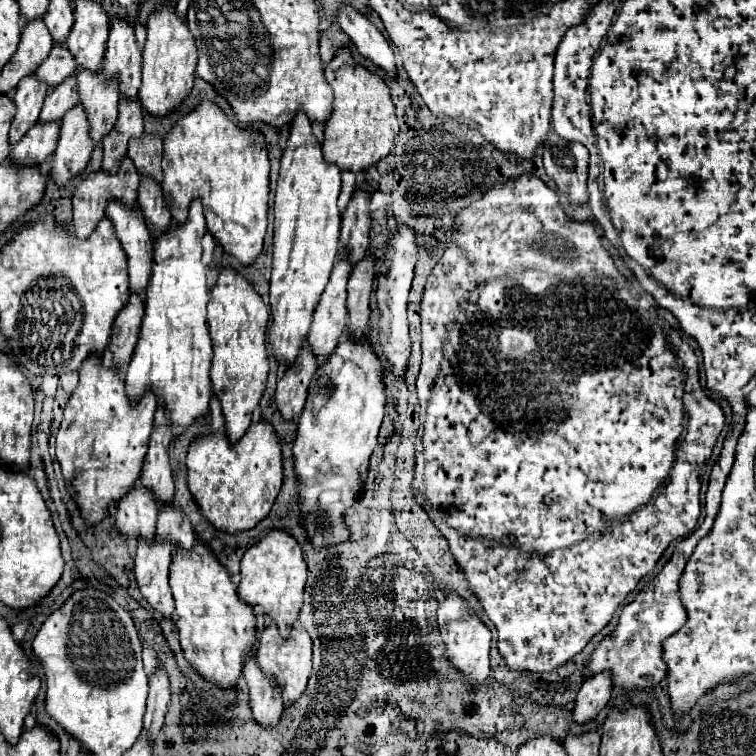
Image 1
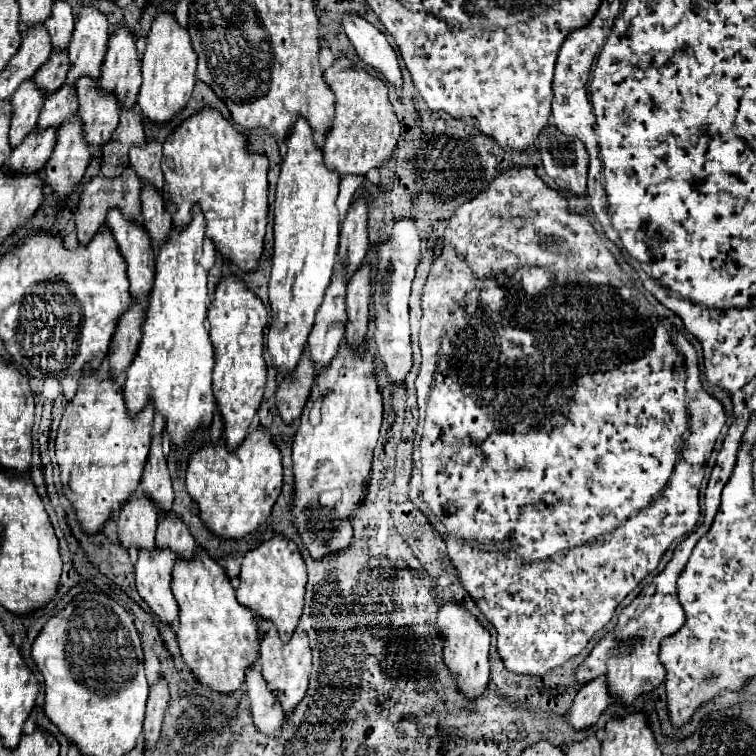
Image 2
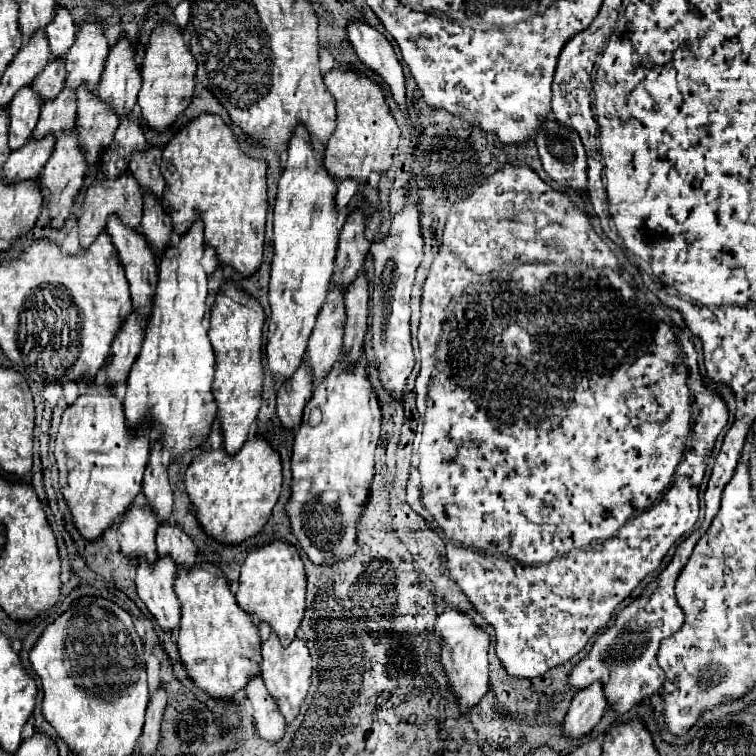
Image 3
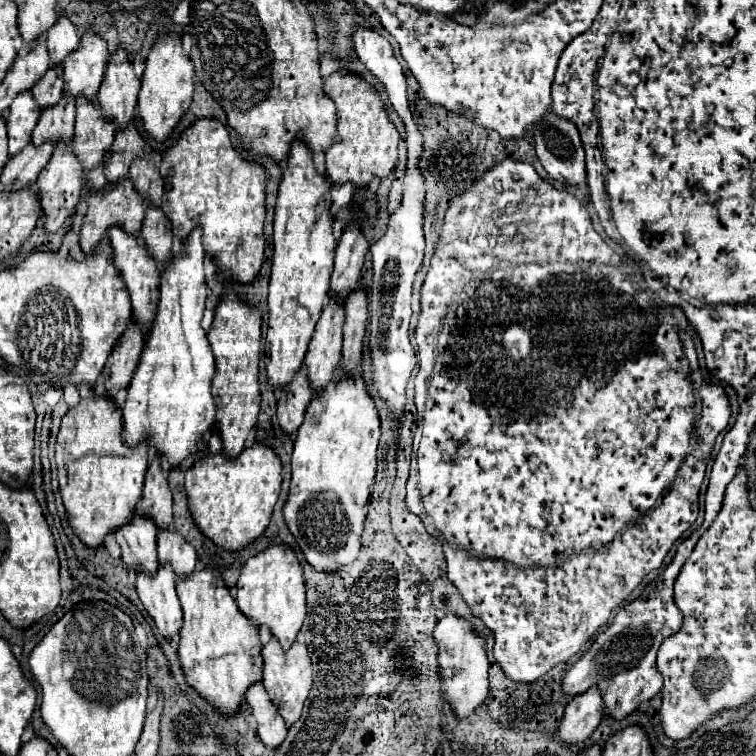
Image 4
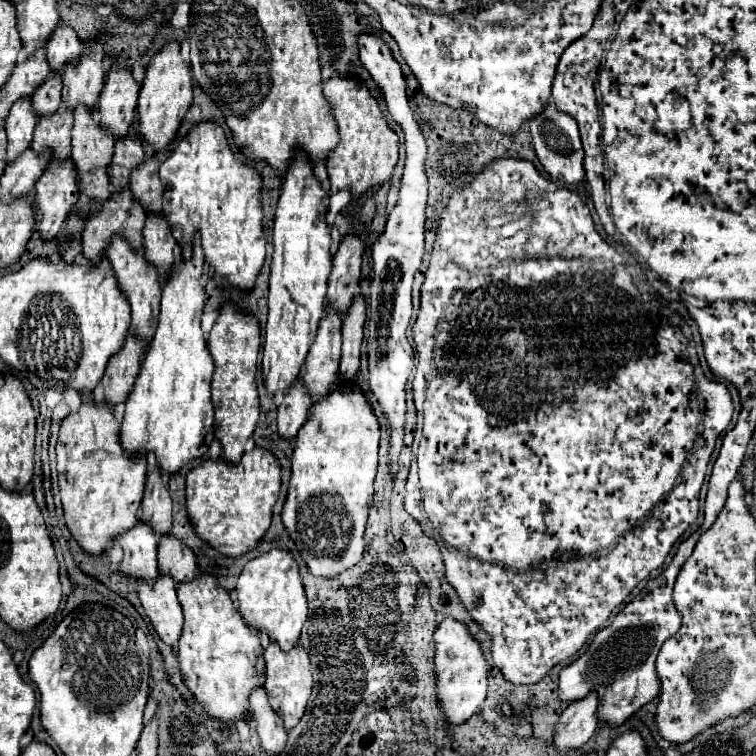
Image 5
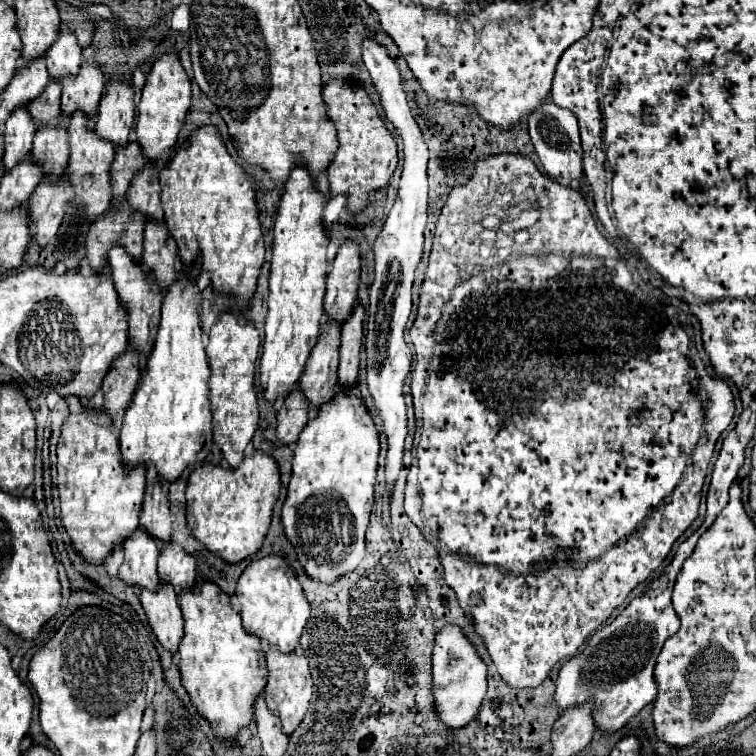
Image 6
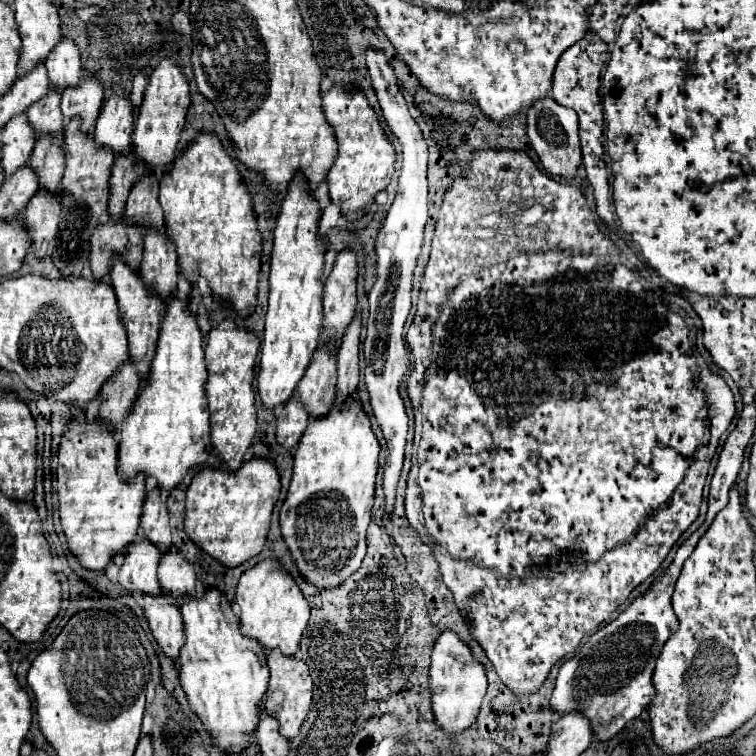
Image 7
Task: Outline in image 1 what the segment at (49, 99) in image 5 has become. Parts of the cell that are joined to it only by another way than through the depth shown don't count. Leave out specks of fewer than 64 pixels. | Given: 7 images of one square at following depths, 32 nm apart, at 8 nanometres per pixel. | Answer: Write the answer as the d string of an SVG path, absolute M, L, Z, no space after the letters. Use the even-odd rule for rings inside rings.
M62 44L62 46L52 46L50 54L46 56L46 62L42 62L42 66L36 70L36 76L46 84L56 86L74 70L76 70L74 56L66 48L66 44Z

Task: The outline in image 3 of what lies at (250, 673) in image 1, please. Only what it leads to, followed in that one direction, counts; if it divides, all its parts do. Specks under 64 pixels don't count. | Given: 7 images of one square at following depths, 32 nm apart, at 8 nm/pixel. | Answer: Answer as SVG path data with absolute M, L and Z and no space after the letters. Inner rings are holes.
M254 674L254 678L246 684L246 698L252 704L252 716L258 734L270 742L280 740L284 736L286 722L278 710L278 704L274 698L270 698L260 674Z

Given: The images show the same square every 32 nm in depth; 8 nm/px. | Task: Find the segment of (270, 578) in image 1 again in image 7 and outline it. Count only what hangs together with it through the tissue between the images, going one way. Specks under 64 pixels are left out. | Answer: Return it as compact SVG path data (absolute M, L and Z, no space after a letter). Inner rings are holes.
M266 558L248 568L236 586L236 602L240 606L242 634L258 640L268 648L280 648L282 654L296 654L302 632L310 618L310 606L290 572L276 558Z

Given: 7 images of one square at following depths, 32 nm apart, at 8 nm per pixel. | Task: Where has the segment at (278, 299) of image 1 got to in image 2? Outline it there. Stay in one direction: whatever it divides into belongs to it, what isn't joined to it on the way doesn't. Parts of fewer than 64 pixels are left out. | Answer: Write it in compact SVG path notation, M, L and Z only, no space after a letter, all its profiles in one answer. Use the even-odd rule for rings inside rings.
M298 118L288 136L288 150L280 166L274 202L274 254L270 276L272 324L268 328L268 352L272 364L284 374L292 372L306 346L314 314L330 284L338 260L340 218L336 208L340 188L338 172L324 164L306 118Z

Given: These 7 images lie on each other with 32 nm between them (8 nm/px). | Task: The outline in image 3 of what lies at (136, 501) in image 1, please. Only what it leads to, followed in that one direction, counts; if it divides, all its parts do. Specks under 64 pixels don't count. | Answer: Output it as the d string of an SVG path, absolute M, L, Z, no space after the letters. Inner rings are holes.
M134 502L134 506L126 510L126 514L122 516L118 524L118 542L124 556L126 558L144 556L152 562L156 558L154 556L156 554L156 544L154 544L156 528L158 528L158 518L154 518L154 514L146 510L146 506Z

